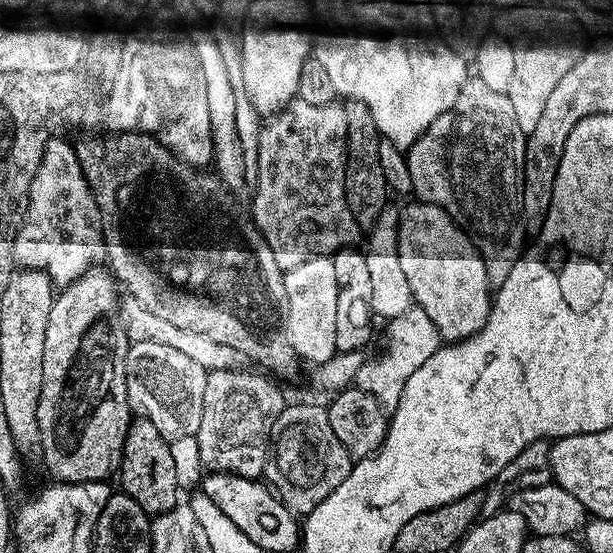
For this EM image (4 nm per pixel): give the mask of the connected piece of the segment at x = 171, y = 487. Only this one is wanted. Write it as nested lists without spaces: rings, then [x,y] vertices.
[[[143,418],[133,419],[126,434],[124,457],[120,459],[118,477],[123,495],[134,498],[138,506],[155,518],[164,512],[169,512],[178,503],[176,495],[180,492],[180,476],[176,473],[176,456],[172,453],[173,445],[164,436],[158,426]]]

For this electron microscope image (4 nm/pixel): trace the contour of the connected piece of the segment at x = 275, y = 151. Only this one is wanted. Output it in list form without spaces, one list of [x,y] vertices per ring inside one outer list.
[[[296,98],[286,109],[276,115],[267,117],[263,121],[260,137],[258,138],[258,176],[254,187],[256,197],[252,200],[252,212],[250,211],[250,216],[258,229],[259,235],[264,236],[270,246],[270,250],[272,251],[271,260],[278,262],[280,269],[287,270],[293,268],[315,256],[331,256],[338,249],[351,248],[357,243],[356,235],[358,235],[358,229],[354,222],[354,214],[350,214],[350,206],[346,202],[346,194],[343,188],[345,154],[346,110],[343,103],[333,102],[323,104],[322,106],[314,106],[310,102]]]

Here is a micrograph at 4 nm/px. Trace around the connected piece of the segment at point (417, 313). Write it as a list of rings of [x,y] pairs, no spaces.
[[[415,306],[405,314],[396,316],[388,328],[390,328],[390,342],[380,356],[365,361],[359,368],[354,384],[380,401],[385,411],[391,412],[397,408],[407,379],[441,347],[442,341],[434,322],[427,317],[424,310]]]

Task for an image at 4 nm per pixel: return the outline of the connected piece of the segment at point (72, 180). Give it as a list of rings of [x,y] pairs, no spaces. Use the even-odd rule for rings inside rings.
[[[53,138],[48,141],[46,150],[42,154],[42,162],[30,182],[28,191],[28,210],[21,224],[18,234],[14,238],[13,261],[20,268],[36,268],[44,271],[52,280],[53,285],[63,286],[72,284],[89,268],[99,265],[100,259],[105,259],[104,232],[100,228],[100,211],[92,193],[88,179],[84,177],[82,166],[76,157],[75,147],[67,139]],[[66,146],[66,154],[58,154],[60,148]]]

